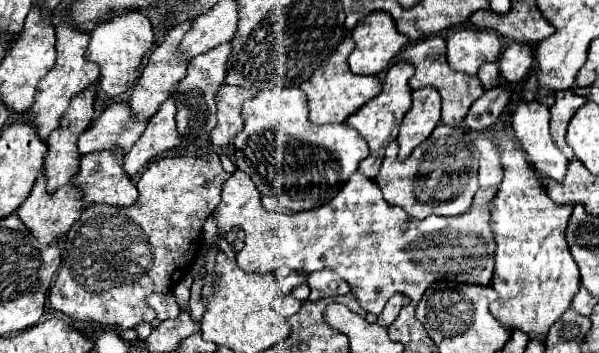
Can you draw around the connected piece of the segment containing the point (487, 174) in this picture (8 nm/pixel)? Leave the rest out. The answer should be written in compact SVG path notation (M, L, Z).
M478 137L474 145L480 149L480 187L496 187L502 183L502 161L498 161L498 149L494 149L492 139Z

